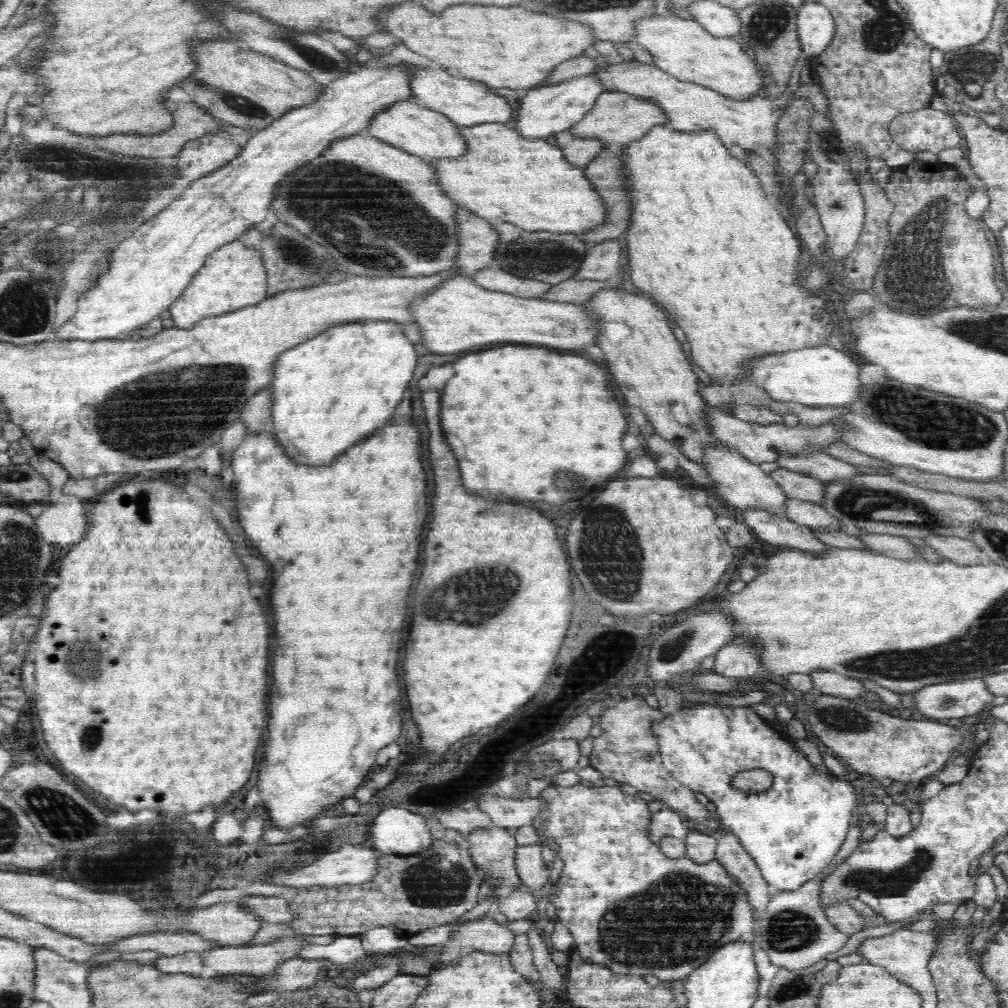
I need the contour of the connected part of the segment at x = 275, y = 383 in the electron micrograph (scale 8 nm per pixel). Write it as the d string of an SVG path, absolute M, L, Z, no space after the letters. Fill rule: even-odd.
M359 320L328 327L314 338L301 342L287 352L281 353L272 378L272 421L280 442L292 446L296 458L308 458L308 462L324 462L332 454L340 454L344 446L352 446L356 438L384 426L390 414L394 414L408 382L416 368L414 344L402 332L395 320Z

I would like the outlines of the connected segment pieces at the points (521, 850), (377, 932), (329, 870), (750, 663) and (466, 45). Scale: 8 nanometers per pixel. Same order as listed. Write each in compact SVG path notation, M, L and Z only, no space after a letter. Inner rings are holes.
M543 844L519 846L516 849L515 865L518 877L531 891L540 890L550 879L551 868L544 864L542 849Z
M372 927L360 935L360 940L367 954L379 955L379 957L408 948L406 939L396 936L394 930L388 927Z
M345 845L336 850L336 852L326 852L326 856L318 858L314 864L304 866L300 870L288 872L288 870L272 870L272 880L278 878L280 886L289 886L289 888L308 889L312 886L334 887L334 886L349 886L360 883L365 883L376 876L377 860L380 854L376 854L369 848L364 848L360 845Z
M748 640L732 642L730 646L724 645L724 648L715 654L713 671L720 676L735 679L760 674L760 678L762 678L762 680L766 680L764 679L764 668L761 666L760 650L755 646L755 644L751 644Z
M406 2L404 6L400 6L400 10L396 10L396 14L392 14L392 18L388 18L388 22L380 25L384 25L382 32L400 37L411 52L428 57L444 68L456 68L464 78L480 78L482 82L488 82L488 87L507 88L510 94L538 86L558 64L583 56L584 50L596 42L592 26L586 23L552 18L548 14L530 12L520 6L500 8L460 4L450 6L448 10L444 10L444 14L432 18L432 14L424 14L424 10L420 10L420 6L416 6L414 2Z

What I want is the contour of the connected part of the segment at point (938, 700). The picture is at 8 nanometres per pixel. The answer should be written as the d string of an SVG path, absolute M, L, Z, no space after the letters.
M983 679L956 680L916 690L914 707L924 718L962 718L978 715L994 698Z

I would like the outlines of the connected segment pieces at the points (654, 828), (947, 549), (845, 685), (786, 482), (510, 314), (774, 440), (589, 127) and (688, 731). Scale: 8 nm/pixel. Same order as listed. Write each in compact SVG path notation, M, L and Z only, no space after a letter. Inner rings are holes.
M660 810L647 823L648 838L656 844L666 837L685 839L690 831L685 821L676 810Z
M932 536L923 539L928 546L936 550L944 559L959 564L972 566L972 564L987 563L988 558L972 541L955 538Z
M816 670L814 673L810 673L809 676L813 681L814 689L817 688L820 693L840 695L844 698L858 698L858 696L868 692L862 681L842 676L836 672Z
M778 468L768 475L784 489L790 499L800 499L802 502L819 505L824 500L824 494L826 494L824 483L811 476L784 468Z
M452 282L452 286L448 286L448 290L444 290L444 294L436 294L436 298L428 298L428 302L424 302L424 306L420 306L420 322L414 322L420 327L420 333L422 334L422 348L428 348L436 354L452 354L454 350L466 350L466 348L472 348L472 346L478 346L478 344L490 344L490 342L524 342L524 345L532 344L544 344L544 346L556 346L556 348L586 348L586 346L594 346L596 344L596 338L600 334L600 319L593 318L592 314L588 313L587 306L580 303L569 303L552 301L551 299L536 298L520 298L512 294L506 294L505 292L496 292L494 290L486 290L478 286L473 282Z
M716 407L708 408L706 418L708 425L711 426L712 437L718 439L722 446L727 446L757 465L762 462L776 462L778 456L782 454L824 453L830 444L840 441L840 434L842 434L842 429L834 423L824 423L819 426L798 423L792 427L787 426L786 423L762 425L740 420Z
M604 91L596 98L594 106L584 115L584 118L570 127L576 137L596 137L604 144L619 142L627 145L642 138L656 126L665 126L668 114L664 113L660 105L648 98L638 97L616 91Z
M699 703L693 708L684 708L678 712L674 712L674 714L665 716L660 722L652 724L651 729L654 732L654 737L658 740L660 755L666 770L671 773L673 778L676 778L677 782L680 782L683 786L686 786L695 792L702 792L702 794L705 794L708 799L710 799L710 803L714 803L714 805L716 805L716 813L719 817L720 823L722 824L722 828L728 828L732 831L732 834L738 837L738 840L742 843L744 850L752 856L754 861L756 861L758 869L761 870L763 880L766 880L767 885L770 886L774 892L800 888L802 884L805 884L808 880L815 878L818 872L822 872L822 869L840 850L850 828L852 811L856 808L857 797L855 787L840 778L831 779L824 774L820 774L820 772L811 766L809 760L802 752L795 750L793 744L790 744L787 740L782 738L782 736L778 734L772 726L768 725L767 720L752 712L752 710L749 710L748 706L746 706L746 708L736 708L722 707L722 705L716 705L716 703ZM756 768L768 770L768 772L774 776L772 787L768 788L764 793L742 792L741 790L732 787L732 778L734 778L738 772L756 770Z

